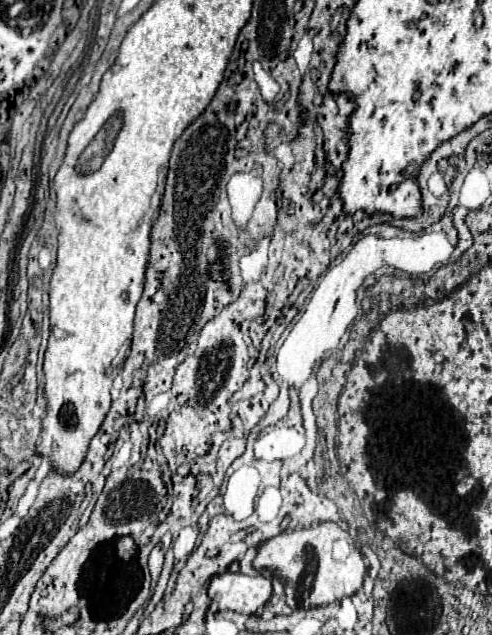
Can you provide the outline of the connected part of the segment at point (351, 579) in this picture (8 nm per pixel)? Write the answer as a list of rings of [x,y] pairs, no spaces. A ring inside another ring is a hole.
[[[325,521],[307,529],[295,529],[291,533],[281,533],[259,545],[257,557],[253,559],[255,569],[267,569],[281,577],[285,583],[287,605],[291,609],[299,607],[319,607],[353,597],[363,587],[363,577],[367,567],[361,551],[347,531],[337,523]]]

